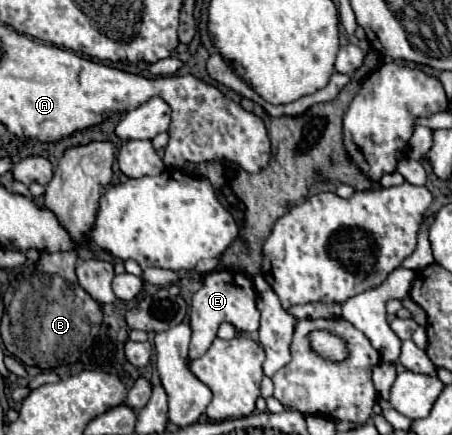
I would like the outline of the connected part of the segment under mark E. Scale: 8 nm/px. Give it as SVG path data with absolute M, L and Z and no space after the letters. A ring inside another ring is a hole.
M212 271L204 275L202 287L192 297L192 309L190 309L190 329L192 329L192 341L190 341L190 359L202 357L210 343L216 339L216 331L220 323L230 323L238 331L258 331L260 313L256 309L256 291L252 279L232 273L232 271ZM234 279L244 279L244 287L236 285Z

